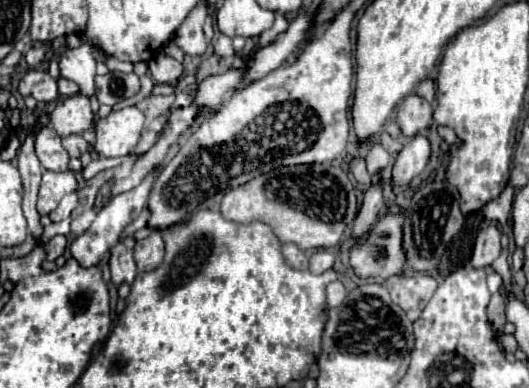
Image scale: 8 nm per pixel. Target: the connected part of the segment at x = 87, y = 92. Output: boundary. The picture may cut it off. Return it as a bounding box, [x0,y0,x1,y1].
[59,34,95,98]

